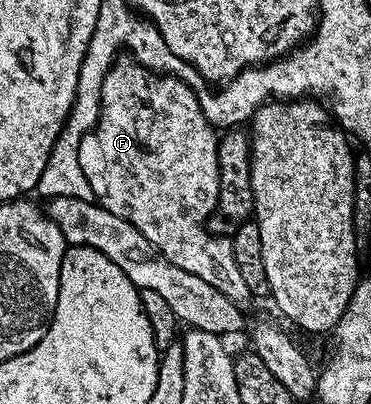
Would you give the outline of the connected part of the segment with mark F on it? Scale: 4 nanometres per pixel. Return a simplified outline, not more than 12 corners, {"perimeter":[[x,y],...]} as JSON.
{"perimeter":[[131,55],[79,144],[92,198],[169,263],[252,300],[207,221],[220,134]]}

